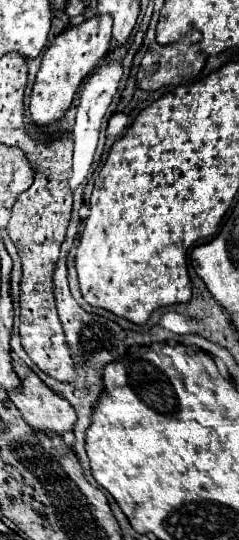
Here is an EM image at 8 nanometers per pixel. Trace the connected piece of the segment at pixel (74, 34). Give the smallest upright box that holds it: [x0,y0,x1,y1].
[31,16,111,126]

